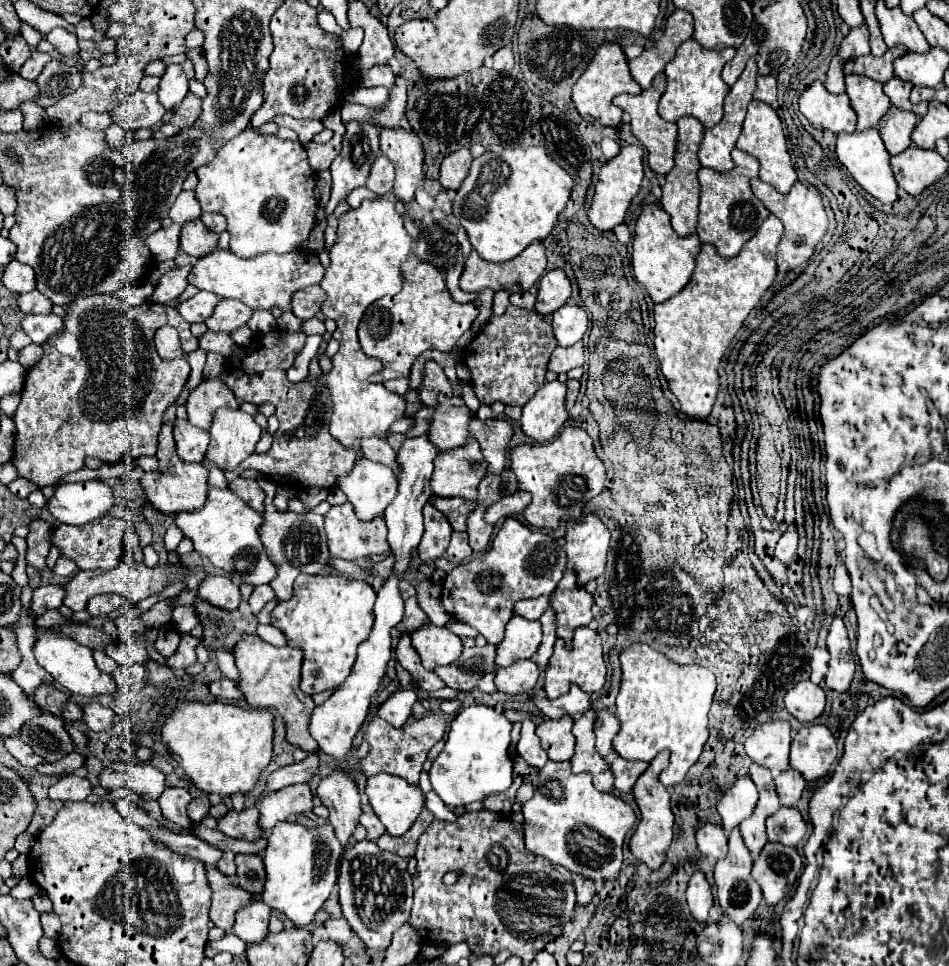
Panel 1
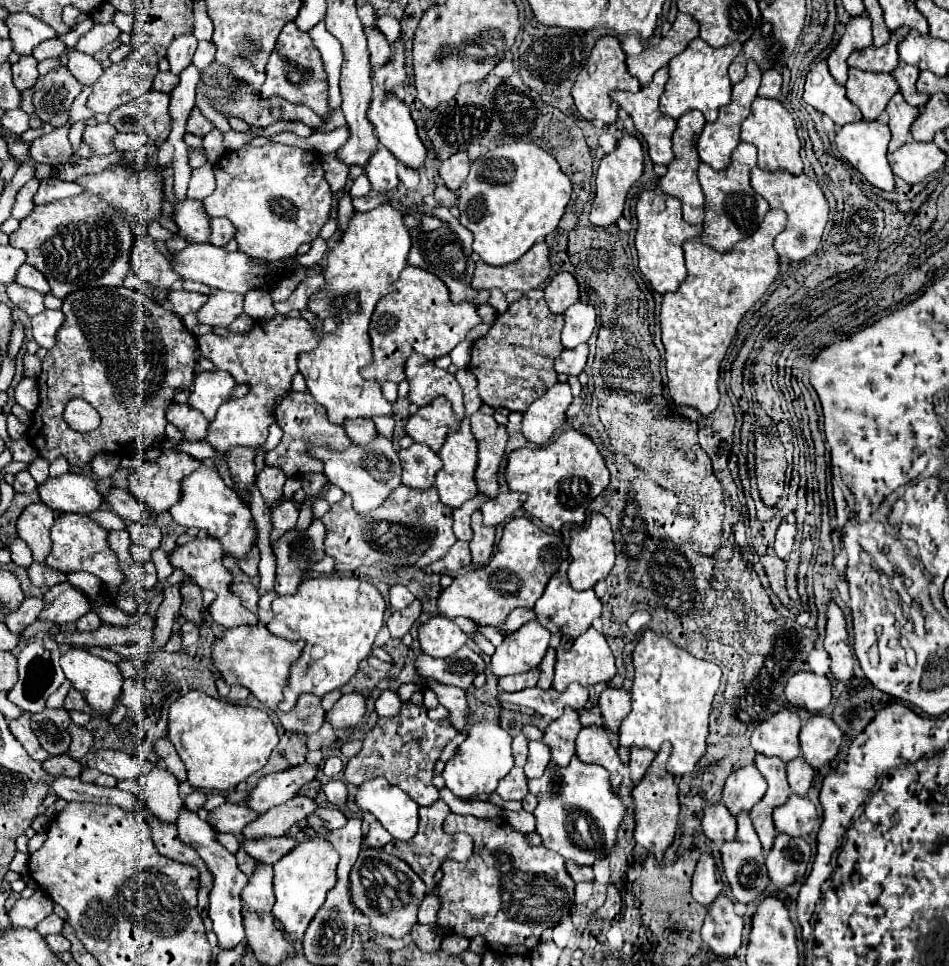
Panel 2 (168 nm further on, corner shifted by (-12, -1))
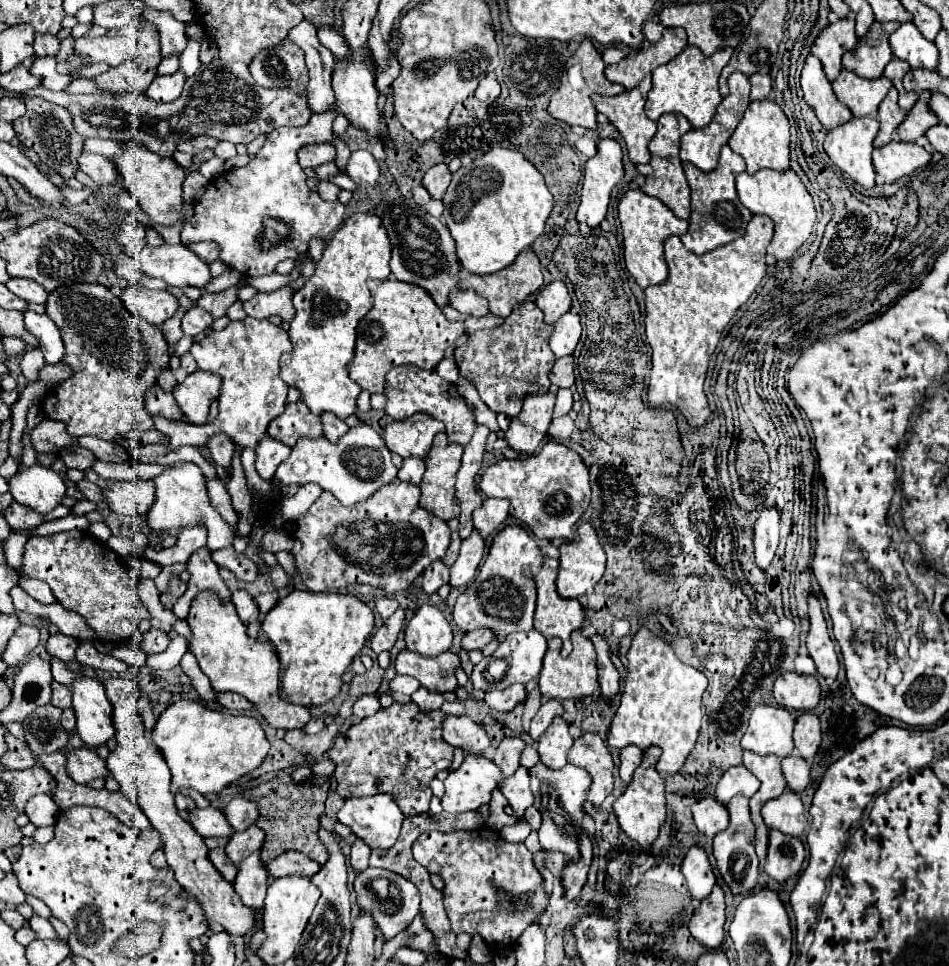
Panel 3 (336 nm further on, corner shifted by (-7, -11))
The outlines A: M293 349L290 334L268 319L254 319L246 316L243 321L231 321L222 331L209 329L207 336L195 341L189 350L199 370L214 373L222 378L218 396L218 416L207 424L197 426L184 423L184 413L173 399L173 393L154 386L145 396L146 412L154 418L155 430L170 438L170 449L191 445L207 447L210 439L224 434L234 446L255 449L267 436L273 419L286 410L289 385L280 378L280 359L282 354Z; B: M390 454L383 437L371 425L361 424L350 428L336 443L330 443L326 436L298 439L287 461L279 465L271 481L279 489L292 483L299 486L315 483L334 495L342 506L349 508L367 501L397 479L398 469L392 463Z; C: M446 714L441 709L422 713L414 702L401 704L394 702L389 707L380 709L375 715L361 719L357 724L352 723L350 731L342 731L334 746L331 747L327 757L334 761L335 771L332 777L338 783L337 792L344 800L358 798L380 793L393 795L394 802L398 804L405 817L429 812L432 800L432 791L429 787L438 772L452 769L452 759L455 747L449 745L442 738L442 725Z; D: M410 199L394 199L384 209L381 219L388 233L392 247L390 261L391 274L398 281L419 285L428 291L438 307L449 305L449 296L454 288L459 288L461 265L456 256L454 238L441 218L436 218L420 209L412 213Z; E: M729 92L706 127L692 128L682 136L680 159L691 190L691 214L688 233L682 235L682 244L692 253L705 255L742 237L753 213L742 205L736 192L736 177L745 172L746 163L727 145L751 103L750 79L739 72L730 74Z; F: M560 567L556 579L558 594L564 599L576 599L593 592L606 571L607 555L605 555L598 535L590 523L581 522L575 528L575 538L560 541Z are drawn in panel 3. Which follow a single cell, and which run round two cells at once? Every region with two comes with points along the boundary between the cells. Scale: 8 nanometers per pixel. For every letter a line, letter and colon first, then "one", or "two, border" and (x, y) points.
A: two, border (154, 418), (162, 417), (170, 421), (183, 422)
B: one
C: one
D: one
E: two, border (726, 143), (721, 148), (717, 163), (711, 170), (702, 170), (691, 162), (683, 164)
F: one

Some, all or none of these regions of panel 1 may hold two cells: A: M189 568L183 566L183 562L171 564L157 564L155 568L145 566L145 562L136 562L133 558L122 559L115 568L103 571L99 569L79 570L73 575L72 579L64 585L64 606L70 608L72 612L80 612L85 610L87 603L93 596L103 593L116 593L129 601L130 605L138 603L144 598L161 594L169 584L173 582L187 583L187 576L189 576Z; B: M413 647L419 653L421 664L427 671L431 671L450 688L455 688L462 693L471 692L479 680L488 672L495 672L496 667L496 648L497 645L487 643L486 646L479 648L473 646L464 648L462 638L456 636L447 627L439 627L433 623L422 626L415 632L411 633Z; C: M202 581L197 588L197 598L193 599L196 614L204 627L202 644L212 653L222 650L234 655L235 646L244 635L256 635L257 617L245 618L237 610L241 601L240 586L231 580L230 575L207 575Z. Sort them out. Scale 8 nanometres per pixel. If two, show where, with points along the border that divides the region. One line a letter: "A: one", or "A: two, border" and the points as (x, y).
A: one
B: two, border (464, 648), (457, 659), (446, 665), (439, 666), (434, 672)
C: two, border (195, 598), (202, 598), (217, 607), (236, 610)

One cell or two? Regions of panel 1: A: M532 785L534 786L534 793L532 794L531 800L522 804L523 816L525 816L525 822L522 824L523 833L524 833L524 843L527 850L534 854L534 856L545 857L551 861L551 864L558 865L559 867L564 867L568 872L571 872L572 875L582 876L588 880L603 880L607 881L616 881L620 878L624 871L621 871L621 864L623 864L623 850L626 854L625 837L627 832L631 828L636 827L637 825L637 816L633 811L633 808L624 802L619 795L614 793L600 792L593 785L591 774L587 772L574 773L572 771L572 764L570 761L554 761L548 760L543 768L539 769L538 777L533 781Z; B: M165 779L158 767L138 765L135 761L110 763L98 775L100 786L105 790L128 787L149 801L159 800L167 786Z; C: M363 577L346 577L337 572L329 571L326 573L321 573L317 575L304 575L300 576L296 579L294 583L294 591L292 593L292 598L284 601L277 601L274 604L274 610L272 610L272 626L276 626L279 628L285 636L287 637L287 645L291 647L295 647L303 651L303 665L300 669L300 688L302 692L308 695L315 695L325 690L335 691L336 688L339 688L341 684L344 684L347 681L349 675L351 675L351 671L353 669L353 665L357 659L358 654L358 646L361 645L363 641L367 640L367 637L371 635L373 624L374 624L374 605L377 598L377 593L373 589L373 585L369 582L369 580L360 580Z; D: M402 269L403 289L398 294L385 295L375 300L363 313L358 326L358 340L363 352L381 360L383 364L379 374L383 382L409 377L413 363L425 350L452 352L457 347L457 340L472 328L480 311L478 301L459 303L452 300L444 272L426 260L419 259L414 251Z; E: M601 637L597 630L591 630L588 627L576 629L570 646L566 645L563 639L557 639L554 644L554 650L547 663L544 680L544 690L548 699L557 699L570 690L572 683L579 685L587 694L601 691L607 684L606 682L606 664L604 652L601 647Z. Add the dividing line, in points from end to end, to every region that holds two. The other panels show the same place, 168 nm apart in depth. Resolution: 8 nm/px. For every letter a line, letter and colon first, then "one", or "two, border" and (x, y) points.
A: one
B: one
C: one
D: one
E: one

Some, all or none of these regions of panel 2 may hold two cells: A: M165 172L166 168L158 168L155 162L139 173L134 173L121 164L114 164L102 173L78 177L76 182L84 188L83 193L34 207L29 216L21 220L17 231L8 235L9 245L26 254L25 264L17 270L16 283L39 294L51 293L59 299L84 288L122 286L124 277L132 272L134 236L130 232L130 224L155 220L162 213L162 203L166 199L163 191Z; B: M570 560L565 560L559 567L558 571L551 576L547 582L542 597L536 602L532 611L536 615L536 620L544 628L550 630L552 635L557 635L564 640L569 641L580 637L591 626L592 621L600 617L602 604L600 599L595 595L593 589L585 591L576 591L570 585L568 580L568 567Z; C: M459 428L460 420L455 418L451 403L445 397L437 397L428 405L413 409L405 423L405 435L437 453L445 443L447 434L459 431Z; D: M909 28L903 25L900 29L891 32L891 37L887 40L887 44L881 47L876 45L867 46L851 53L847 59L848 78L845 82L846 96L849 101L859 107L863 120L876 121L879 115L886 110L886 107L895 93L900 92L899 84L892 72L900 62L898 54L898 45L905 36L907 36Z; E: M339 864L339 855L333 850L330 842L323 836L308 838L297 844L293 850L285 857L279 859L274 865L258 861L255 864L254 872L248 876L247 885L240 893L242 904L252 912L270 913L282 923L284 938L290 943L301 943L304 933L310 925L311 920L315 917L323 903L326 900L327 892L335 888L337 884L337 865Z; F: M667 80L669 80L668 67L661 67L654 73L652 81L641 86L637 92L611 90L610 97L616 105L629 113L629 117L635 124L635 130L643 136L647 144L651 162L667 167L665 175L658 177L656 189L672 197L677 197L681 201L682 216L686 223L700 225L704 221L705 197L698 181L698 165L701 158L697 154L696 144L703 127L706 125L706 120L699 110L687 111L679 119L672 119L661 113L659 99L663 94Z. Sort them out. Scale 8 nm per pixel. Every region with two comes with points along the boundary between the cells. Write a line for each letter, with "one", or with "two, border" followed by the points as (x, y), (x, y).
A: two, border (25, 262), (34, 266), (44, 276), (48, 282), (50, 292)
B: one
C: one
D: two, border (850, 68), (853, 66), (867, 71), (891, 73)
E: two, border (272, 865), (274, 896), (272, 911)
F: two, border (676, 119), (674, 131), (671, 135), (673, 158), (666, 166)

